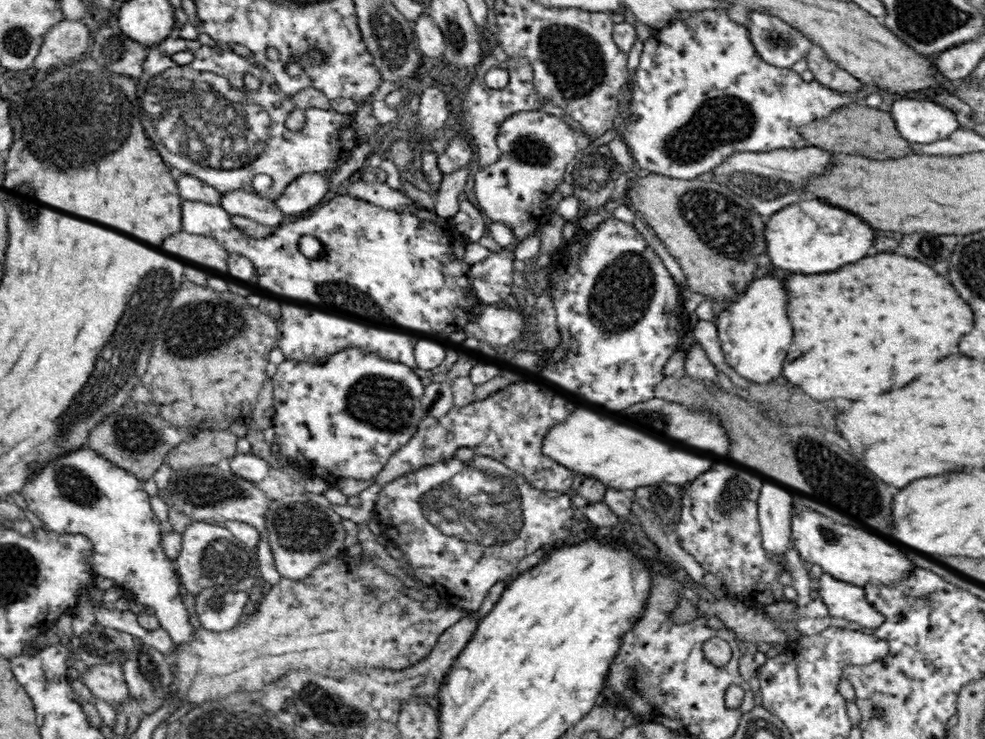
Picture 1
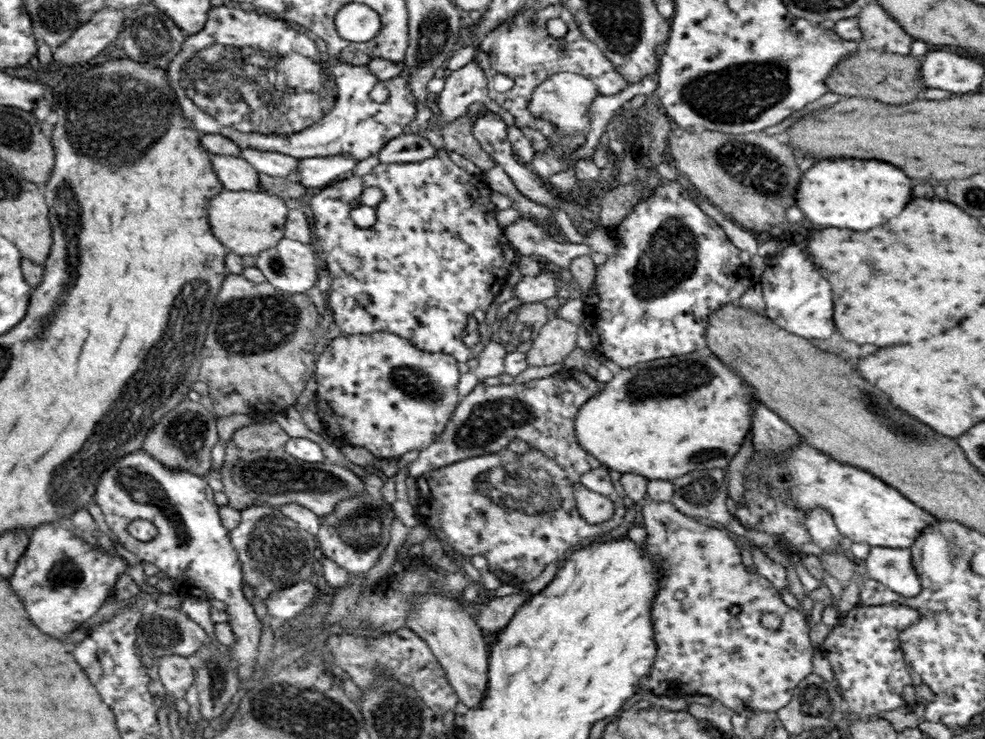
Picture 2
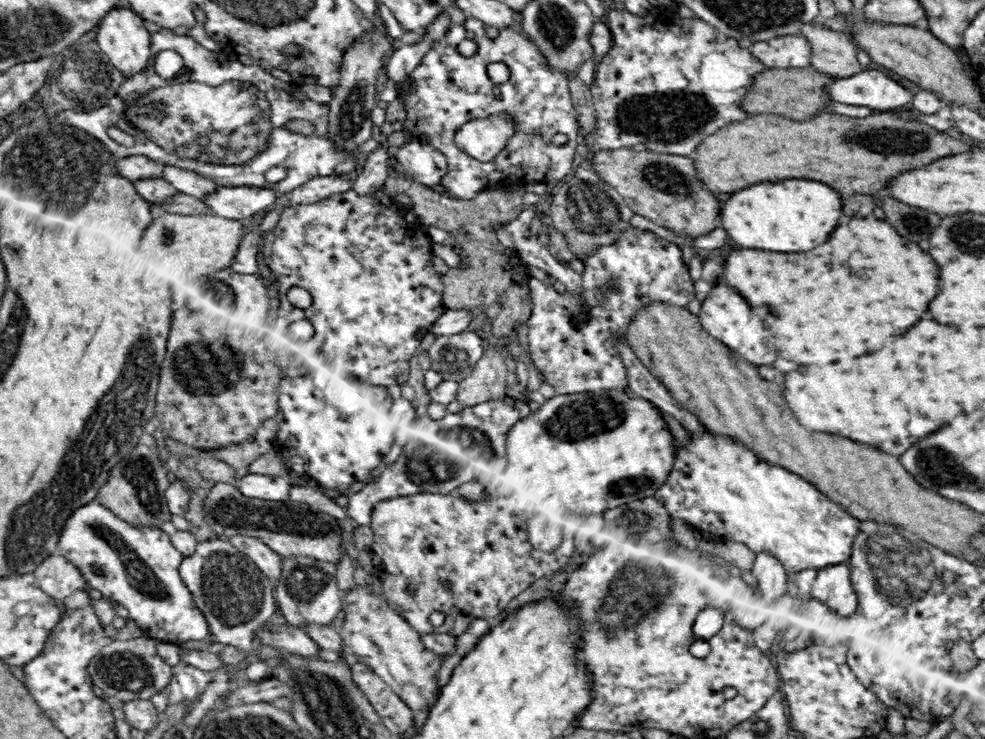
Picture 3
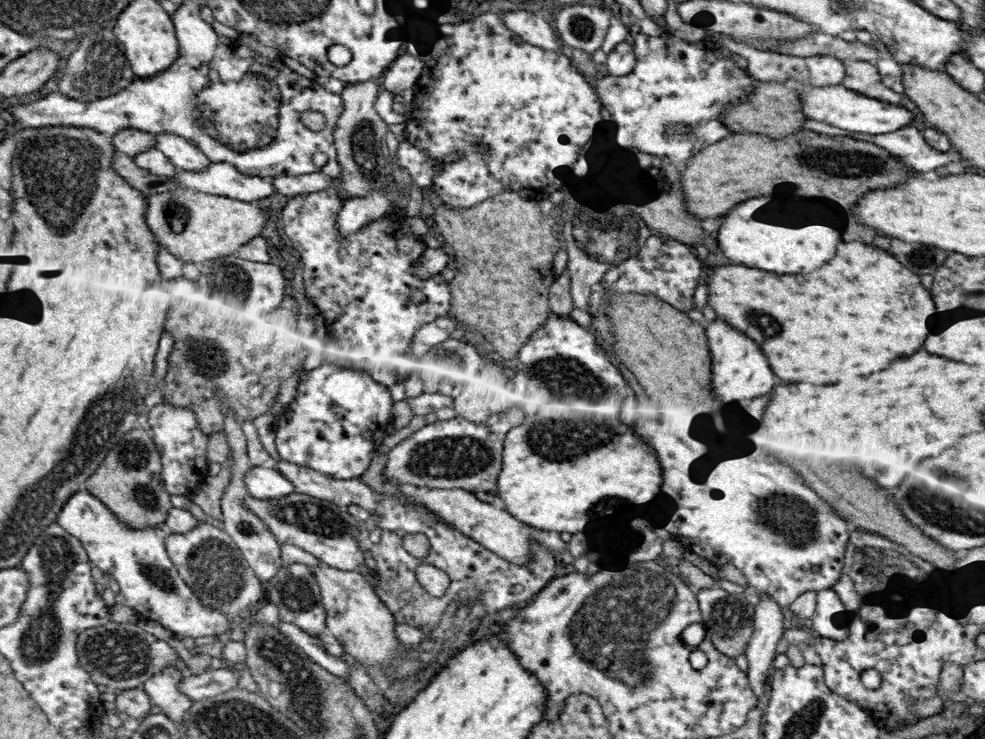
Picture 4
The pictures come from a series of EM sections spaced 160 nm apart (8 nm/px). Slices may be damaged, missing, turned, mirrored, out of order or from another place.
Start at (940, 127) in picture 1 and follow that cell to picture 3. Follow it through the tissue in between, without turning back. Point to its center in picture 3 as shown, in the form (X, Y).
(868, 88)

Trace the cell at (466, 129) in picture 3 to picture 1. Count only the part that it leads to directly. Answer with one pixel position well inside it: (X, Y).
(534, 147)

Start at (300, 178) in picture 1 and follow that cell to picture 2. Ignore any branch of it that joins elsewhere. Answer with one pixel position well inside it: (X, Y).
(312, 172)

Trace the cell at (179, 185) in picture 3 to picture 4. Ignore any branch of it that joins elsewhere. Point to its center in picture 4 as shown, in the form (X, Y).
(185, 156)

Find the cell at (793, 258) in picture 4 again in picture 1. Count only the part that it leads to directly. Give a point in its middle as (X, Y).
(810, 237)

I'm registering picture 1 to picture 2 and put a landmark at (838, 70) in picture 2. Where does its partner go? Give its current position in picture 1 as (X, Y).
(796, 118)

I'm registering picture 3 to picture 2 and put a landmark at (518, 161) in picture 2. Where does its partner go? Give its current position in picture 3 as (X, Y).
(457, 188)

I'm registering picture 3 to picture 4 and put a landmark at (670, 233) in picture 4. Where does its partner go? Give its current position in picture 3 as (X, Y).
(661, 218)

